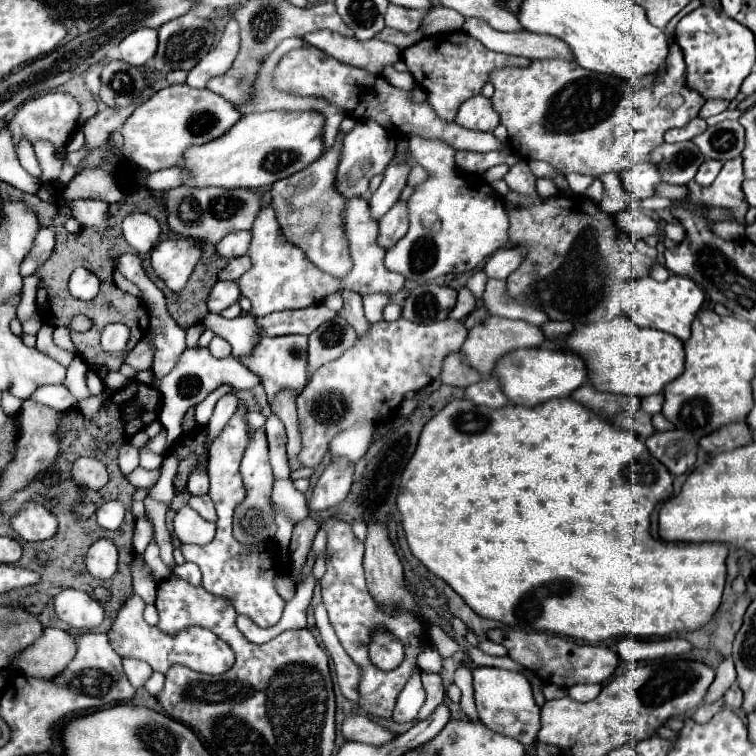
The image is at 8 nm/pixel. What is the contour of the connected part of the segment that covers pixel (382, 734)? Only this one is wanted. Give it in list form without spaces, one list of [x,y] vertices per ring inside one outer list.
[[[362,715],[348,717],[342,725],[342,735],[348,741],[360,741],[360,743],[372,743],[372,745],[384,745],[396,737],[394,733],[386,731],[384,727],[380,727],[378,723]]]

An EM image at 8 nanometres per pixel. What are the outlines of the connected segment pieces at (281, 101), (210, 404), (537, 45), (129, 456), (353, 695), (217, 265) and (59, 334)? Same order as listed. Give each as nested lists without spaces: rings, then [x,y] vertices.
[[[284,39],[264,61],[262,67],[258,71],[258,79],[256,79],[256,93],[254,99],[250,103],[244,105],[234,105],[242,115],[250,115],[256,111],[306,111],[304,107],[304,97],[296,97],[296,95],[288,95],[288,93],[280,93],[274,91],[270,87],[270,75],[272,69],[276,67],[278,57],[282,57],[282,53],[288,53],[296,47],[302,47],[304,41],[302,39]]]
[[[222,385],[221,387],[210,393],[210,395],[208,395],[208,397],[206,397],[204,401],[200,402],[195,407],[195,420],[197,421],[198,425],[206,426],[208,424],[217,401],[222,396],[229,393],[231,390],[232,387],[230,387],[229,385]]]
[[[466,19],[462,29],[468,35],[476,37],[482,45],[486,45],[492,51],[528,57],[532,61],[536,61],[536,59],[568,59],[568,61],[574,61],[570,47],[564,41],[560,41],[558,37],[538,35],[532,31],[502,33],[502,31],[490,29],[490,25],[486,25],[480,19]]]
[[[126,441],[126,445],[118,447],[118,465],[120,465],[122,473],[132,473],[140,465],[138,449],[130,441]]]
[[[318,605],[316,611],[316,625],[320,629],[320,635],[322,635],[322,641],[336,665],[336,673],[338,673],[338,683],[340,683],[340,689],[344,693],[346,699],[350,701],[358,701],[358,681],[360,681],[360,669],[358,665],[348,657],[348,653],[342,649],[332,625],[330,625],[330,619],[328,619],[328,613],[324,609],[324,605]]]
[[[206,245],[204,259],[194,267],[186,289],[182,293],[174,293],[164,287],[168,311],[176,321],[200,321],[208,313],[206,297],[218,281],[218,271],[226,267],[226,263],[226,259],[216,255],[214,245]]]
[[[56,327],[56,329],[54,329],[54,343],[56,343],[58,347],[62,347],[62,349],[74,353],[74,355],[78,355],[78,349],[74,349],[74,343],[70,341],[68,333],[70,333],[68,327]]]

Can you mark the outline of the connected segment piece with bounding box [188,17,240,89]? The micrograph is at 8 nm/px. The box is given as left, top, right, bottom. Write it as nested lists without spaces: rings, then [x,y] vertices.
[[[232,17],[228,21],[218,45],[188,73],[188,85],[202,89],[202,87],[206,87],[208,79],[224,75],[226,69],[230,69],[234,57],[238,55],[238,49],[240,49],[240,29]]]

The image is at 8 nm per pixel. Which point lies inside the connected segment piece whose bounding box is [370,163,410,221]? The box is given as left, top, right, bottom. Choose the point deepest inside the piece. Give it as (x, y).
(395, 177)

